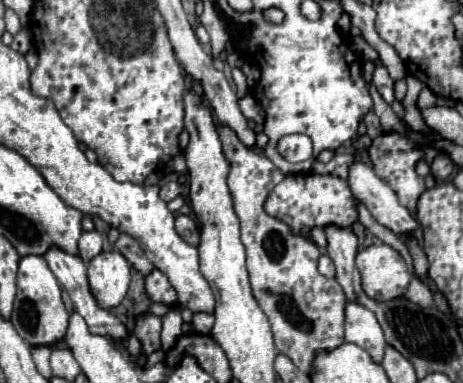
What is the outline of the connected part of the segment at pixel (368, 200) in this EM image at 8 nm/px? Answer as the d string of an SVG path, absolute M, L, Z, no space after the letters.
M354 162L350 166L348 184L352 194L366 204L370 214L396 236L410 236L416 232L418 222L410 210L398 202L396 192L374 174L372 166Z

